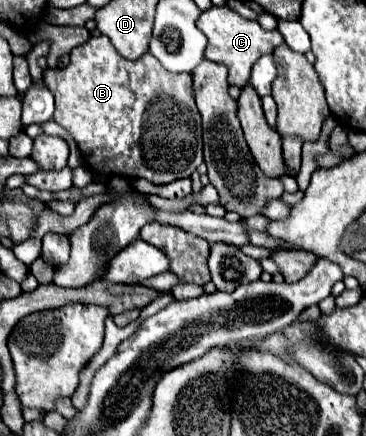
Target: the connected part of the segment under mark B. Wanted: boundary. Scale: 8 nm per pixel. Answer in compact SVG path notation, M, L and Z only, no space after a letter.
M97 36L91 38L87 44L83 44L81 48L75 48L71 52L71 62L65 68L47 68L45 70L45 86L51 90L51 94L55 96L55 116L53 120L63 126L73 140L79 146L79 152L83 156L83 166L93 172L93 174L103 174L103 176L125 176L125 178L145 178L153 184L169 184L181 178L189 178L197 166L203 162L203 144L201 144L201 116L199 110L195 106L195 98L193 98L193 86L191 86L191 74L171 74L165 72L165 68L161 68L161 64L157 64L157 60L153 60L153 56L143 54L139 60L127 60L123 58L111 44L111 40L107 36Z

